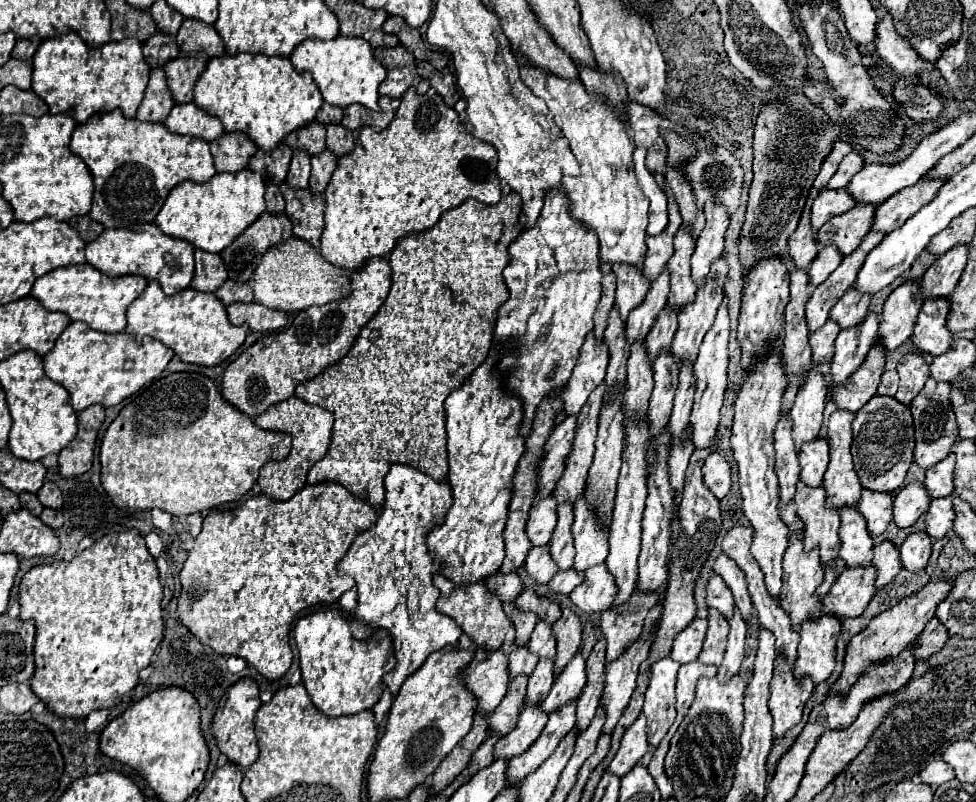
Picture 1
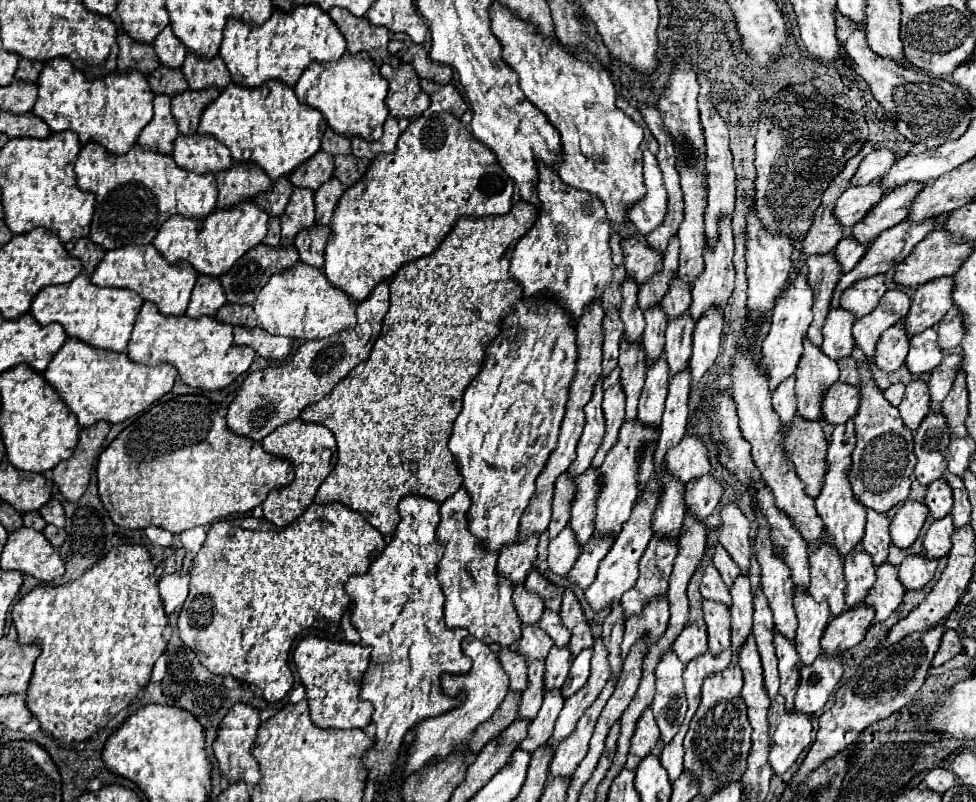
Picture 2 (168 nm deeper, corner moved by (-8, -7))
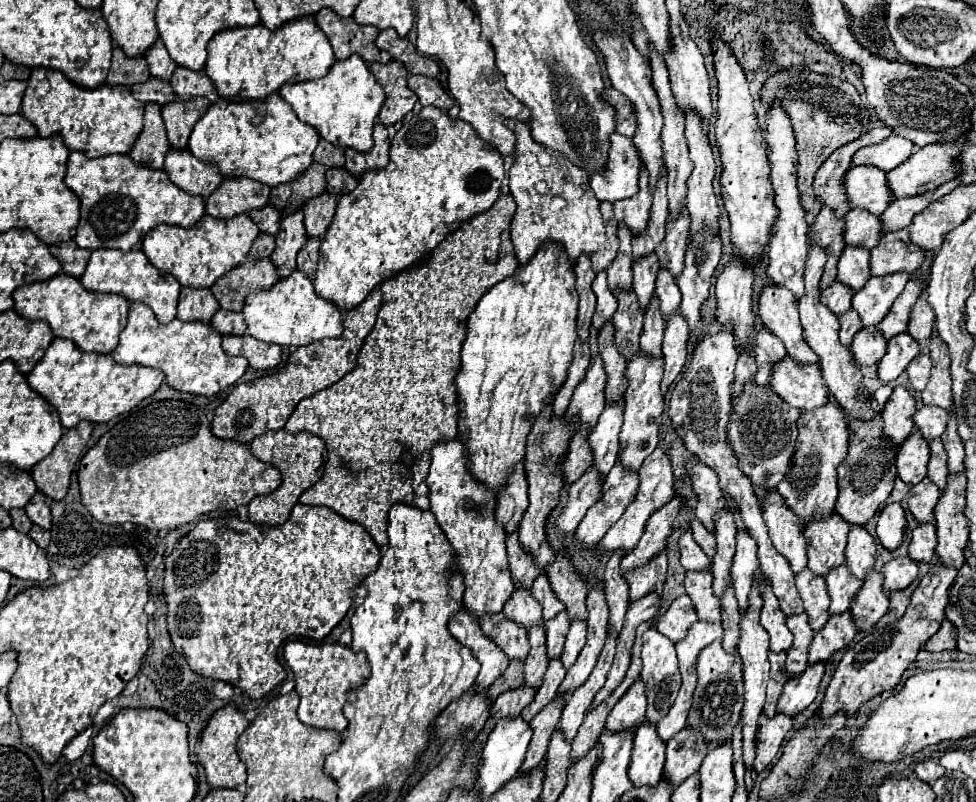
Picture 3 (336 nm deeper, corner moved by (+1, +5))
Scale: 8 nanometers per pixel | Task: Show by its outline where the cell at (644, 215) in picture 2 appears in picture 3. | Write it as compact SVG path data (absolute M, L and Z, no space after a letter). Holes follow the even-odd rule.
M611 133L611 151L607 167L601 173L589 175L589 185L599 201L617 201L633 197L639 189L639 153L633 139Z

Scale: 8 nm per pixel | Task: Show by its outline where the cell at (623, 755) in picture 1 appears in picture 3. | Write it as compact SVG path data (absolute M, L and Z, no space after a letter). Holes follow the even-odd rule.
M637 679L625 695L619 699L619 703L611 709L605 727L609 731L623 731L629 727L635 727L637 723L645 721L645 691L643 691L643 681Z

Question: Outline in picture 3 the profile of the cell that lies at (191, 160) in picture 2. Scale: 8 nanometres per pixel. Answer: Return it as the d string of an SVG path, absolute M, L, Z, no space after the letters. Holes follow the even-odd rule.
M171 149L165 157L165 171L171 183L177 183L181 191L201 195L205 201L207 195L211 195L223 181L219 169L213 163L203 163L195 159L189 151Z

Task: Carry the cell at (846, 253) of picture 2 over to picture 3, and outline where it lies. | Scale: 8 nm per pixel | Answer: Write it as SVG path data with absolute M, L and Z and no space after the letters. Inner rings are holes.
M855 207L845 215L845 243L861 245L873 249L883 237L883 225L877 215L871 215L867 209Z

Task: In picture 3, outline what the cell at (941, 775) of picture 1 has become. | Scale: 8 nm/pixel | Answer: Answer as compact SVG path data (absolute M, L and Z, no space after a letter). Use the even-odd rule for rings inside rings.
M927 759L927 761L917 763L915 773L917 773L917 777L919 777L921 781L925 781L925 783L933 783L933 781L937 781L939 777L943 777L945 769L943 769L939 763L935 763L935 761Z

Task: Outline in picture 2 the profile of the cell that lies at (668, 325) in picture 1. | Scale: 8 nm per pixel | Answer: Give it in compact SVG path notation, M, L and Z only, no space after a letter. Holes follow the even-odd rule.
M674 277L672 283L670 283L668 295L660 303L660 307L664 307L664 313L668 315L668 321L678 319L680 315L684 315L688 311L690 303L692 303L690 285L684 283L684 281L680 281L678 277Z

